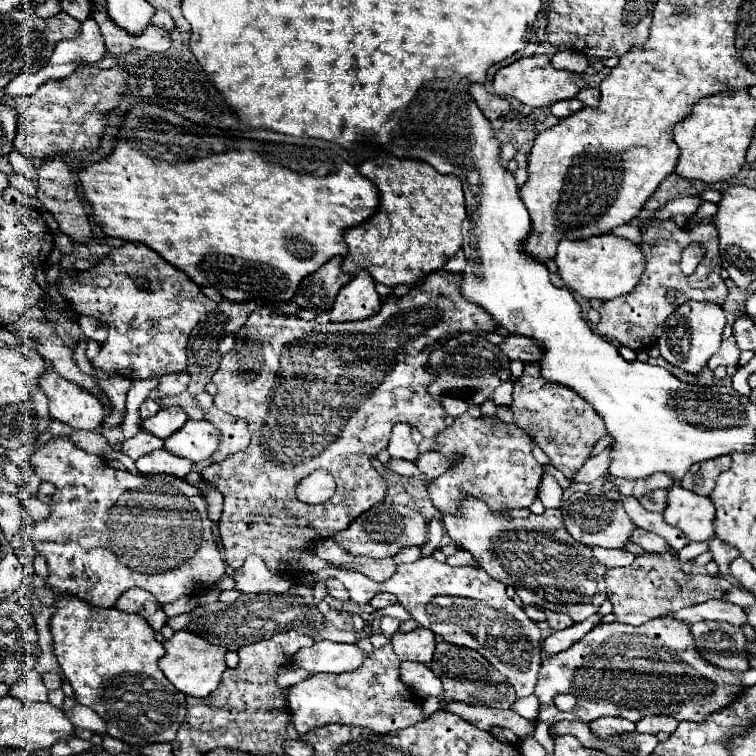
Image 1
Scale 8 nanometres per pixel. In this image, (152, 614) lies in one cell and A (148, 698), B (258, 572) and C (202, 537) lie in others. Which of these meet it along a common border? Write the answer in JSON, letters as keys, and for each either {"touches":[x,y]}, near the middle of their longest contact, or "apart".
{"A":{"touches":[139,615]},"B":"apart","C":{"touches":[143,589]}}

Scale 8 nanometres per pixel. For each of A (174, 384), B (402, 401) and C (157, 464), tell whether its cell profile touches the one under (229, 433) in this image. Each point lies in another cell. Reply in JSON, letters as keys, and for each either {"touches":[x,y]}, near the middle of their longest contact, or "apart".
{"A":"apart","B":{"touches":[247,429]},"C":"apart"}

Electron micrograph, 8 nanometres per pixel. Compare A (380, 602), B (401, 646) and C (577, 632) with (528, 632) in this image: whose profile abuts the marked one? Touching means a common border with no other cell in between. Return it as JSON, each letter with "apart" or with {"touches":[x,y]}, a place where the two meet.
{"A":{"touches":[386,592]},"B":{"touches":[428,629]},"C":{"touches":[541,650]}}

